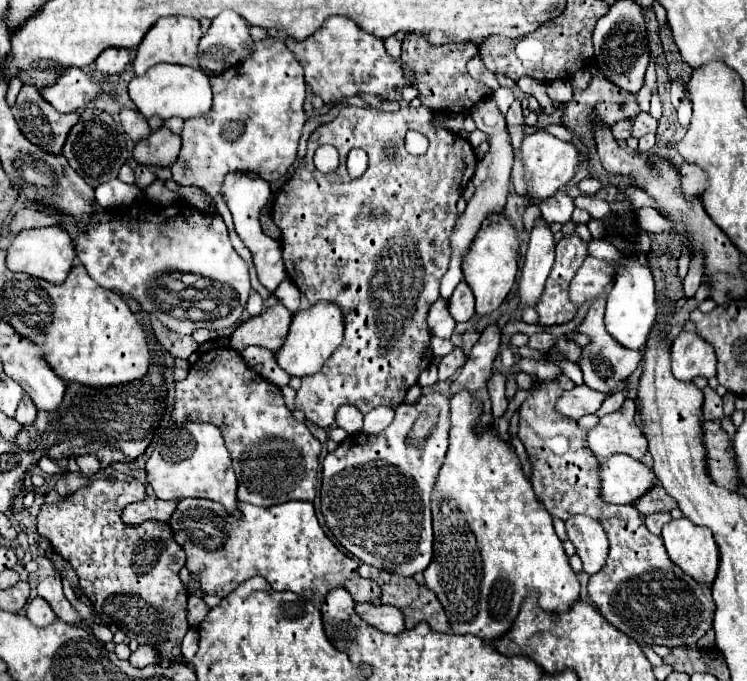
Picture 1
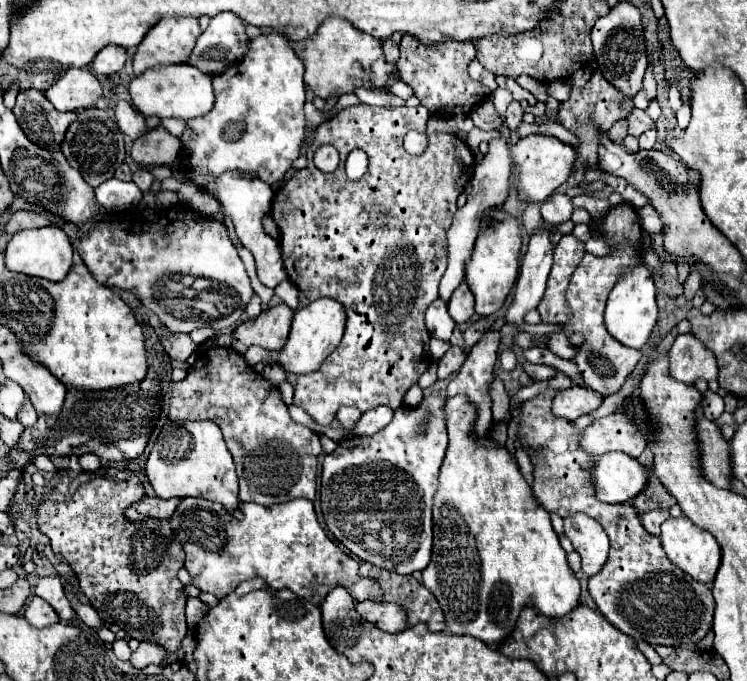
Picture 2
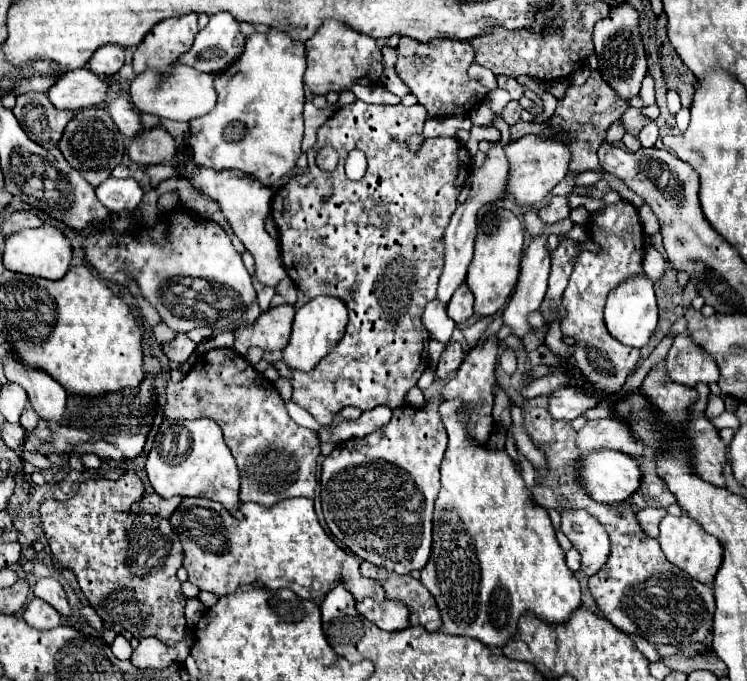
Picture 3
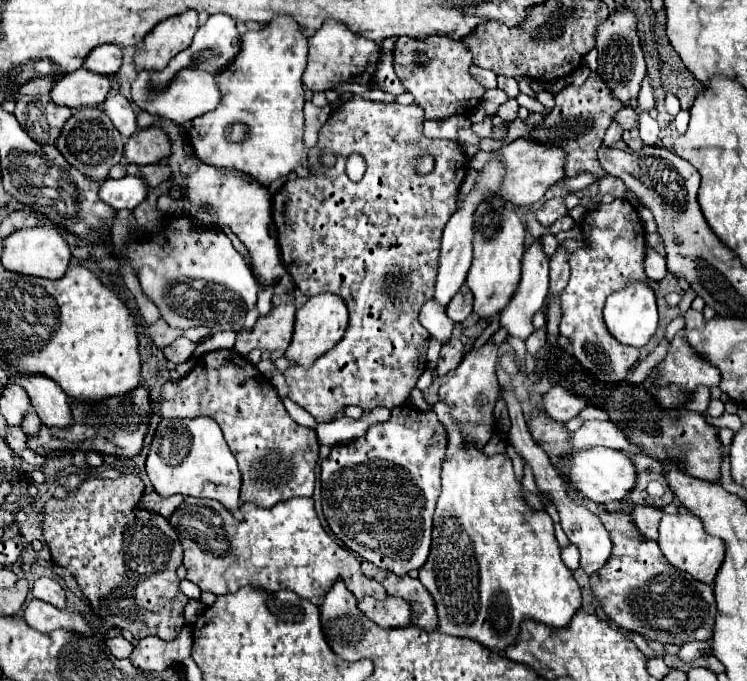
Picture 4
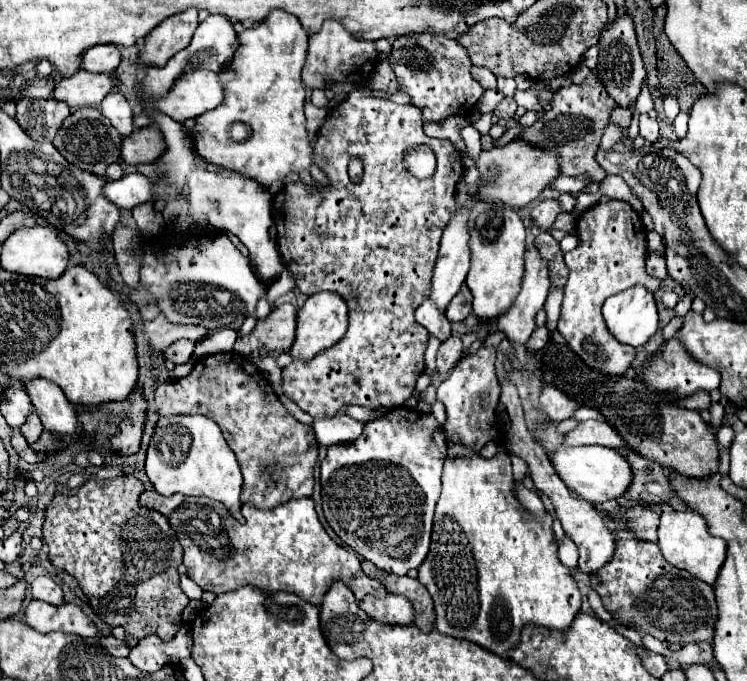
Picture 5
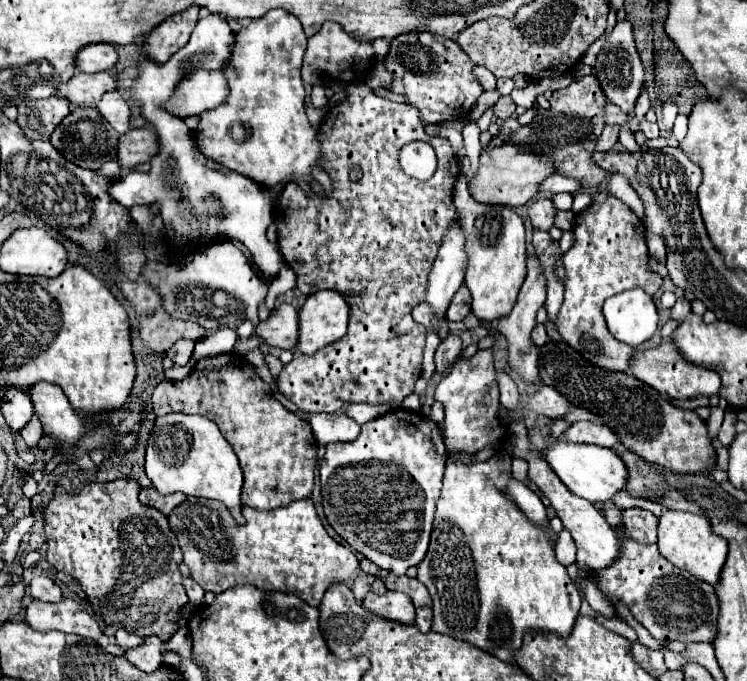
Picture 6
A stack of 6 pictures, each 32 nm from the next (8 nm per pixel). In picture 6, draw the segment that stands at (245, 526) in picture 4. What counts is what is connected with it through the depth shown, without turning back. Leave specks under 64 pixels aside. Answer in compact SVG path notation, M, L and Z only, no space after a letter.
M186 498L170 516L170 528L178 538L184 564L204 590L220 594L236 584L252 584L264 592L296 594L310 606L318 606L330 584L346 584L358 602L368 592L384 594L386 586L376 576L362 572L356 554L338 544L322 526L310 498L260 512L244 506L246 524L238 526L230 510L210 498Z

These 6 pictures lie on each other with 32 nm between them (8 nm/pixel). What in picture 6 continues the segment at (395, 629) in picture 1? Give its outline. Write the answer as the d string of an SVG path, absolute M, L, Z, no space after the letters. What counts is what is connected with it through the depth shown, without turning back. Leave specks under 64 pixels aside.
M388 590L386 594L368 594L362 602L364 608L372 610L380 618L396 620L402 624L414 624L414 604L404 592Z

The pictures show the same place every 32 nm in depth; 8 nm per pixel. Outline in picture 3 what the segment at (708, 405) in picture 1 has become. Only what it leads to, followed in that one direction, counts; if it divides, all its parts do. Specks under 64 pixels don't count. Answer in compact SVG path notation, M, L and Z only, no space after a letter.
M710 396L708 398L708 408L706 408L706 418L714 418L714 416L720 416L724 412L724 402L720 396Z

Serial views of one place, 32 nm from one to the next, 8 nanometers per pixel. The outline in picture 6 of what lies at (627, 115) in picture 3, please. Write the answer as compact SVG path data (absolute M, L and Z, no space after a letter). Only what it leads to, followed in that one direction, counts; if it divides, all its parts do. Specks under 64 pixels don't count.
M608 102L608 104L604 106L604 122L606 122L606 124L618 124L618 126L620 126L620 124L624 124L626 120L628 120L628 116L624 116L624 114L620 112L620 108L616 108L614 104Z

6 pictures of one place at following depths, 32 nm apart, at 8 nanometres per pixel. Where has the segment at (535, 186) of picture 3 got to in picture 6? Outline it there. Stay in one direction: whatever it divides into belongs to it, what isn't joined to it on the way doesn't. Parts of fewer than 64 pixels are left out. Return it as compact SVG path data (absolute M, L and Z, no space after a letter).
M504 144L494 150L480 154L480 166L474 178L470 178L470 196L480 204L502 204L502 206L522 206L536 194L536 186L552 174L552 164L544 156L532 156L514 144Z

